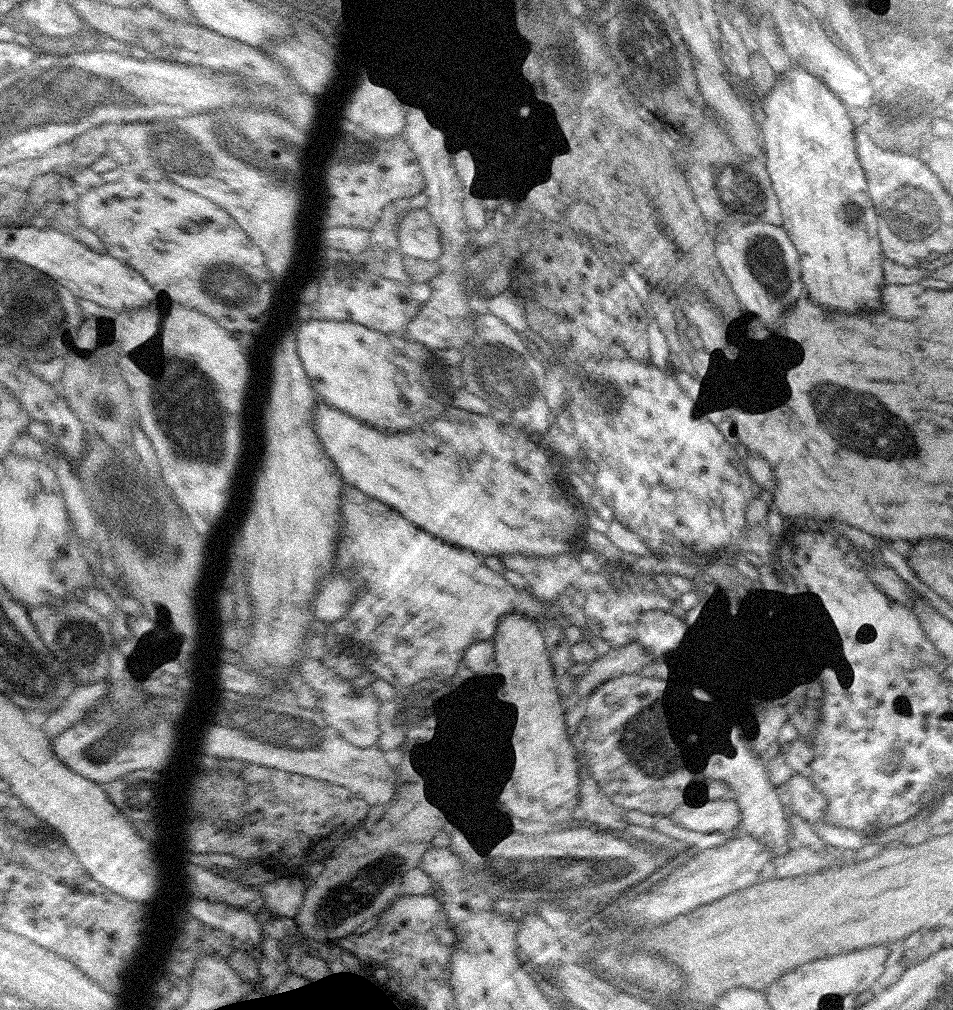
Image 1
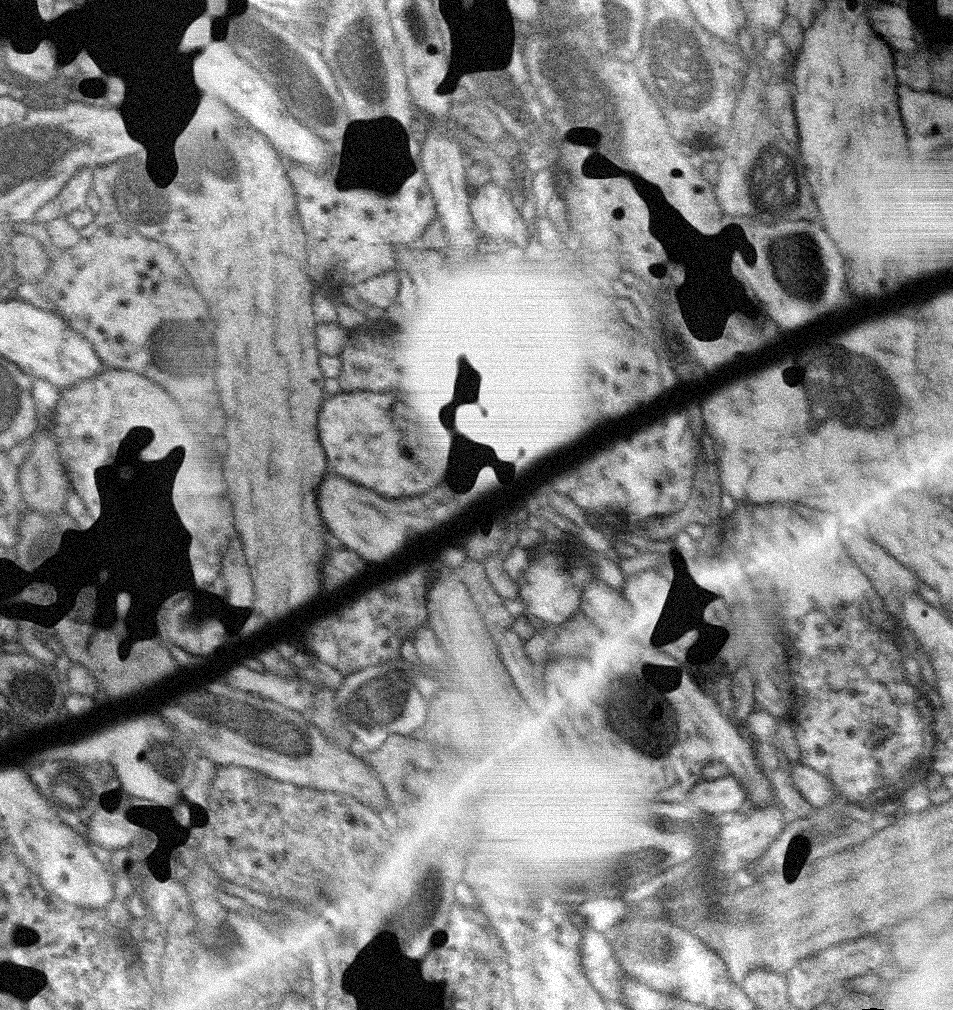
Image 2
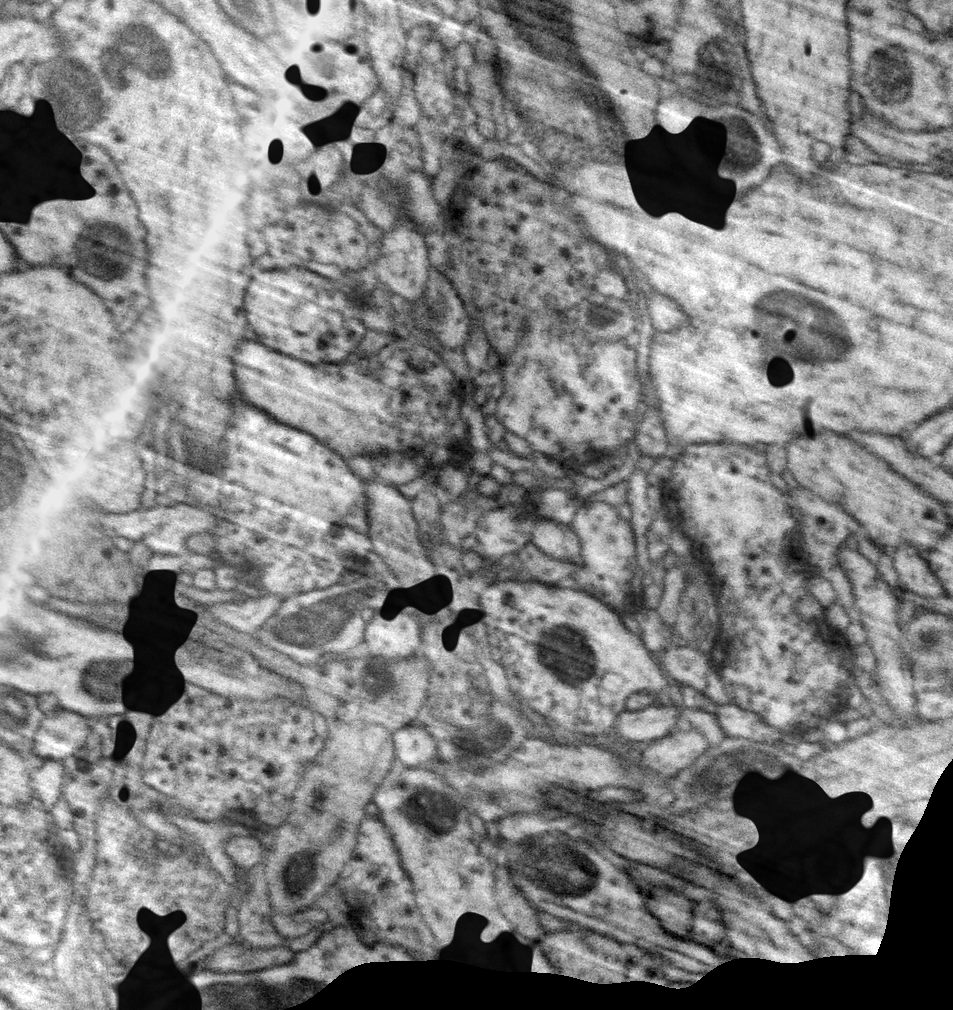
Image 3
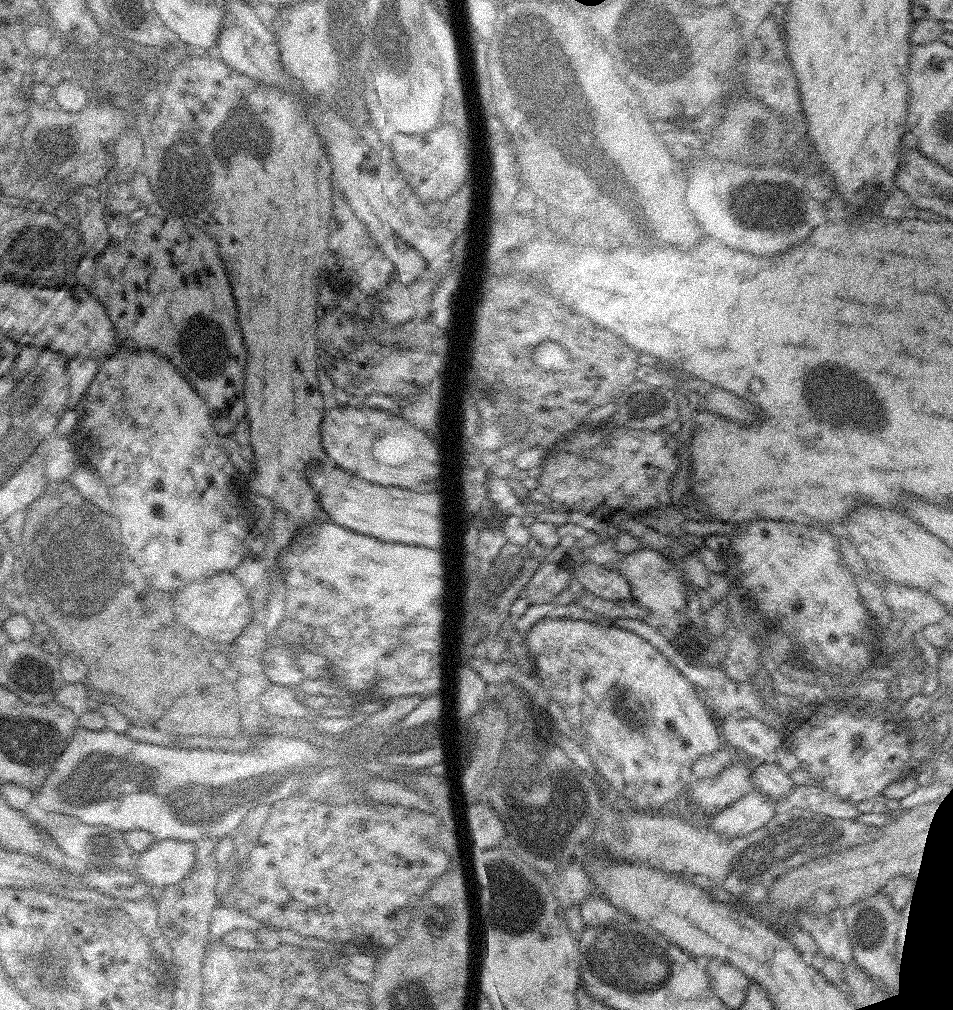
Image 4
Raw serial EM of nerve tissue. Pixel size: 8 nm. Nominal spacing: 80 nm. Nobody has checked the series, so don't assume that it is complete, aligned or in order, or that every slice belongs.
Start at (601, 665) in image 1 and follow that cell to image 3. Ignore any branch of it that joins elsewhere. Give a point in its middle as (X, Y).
(539, 567)

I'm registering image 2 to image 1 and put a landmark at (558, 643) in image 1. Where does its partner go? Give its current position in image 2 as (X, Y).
(498, 622)

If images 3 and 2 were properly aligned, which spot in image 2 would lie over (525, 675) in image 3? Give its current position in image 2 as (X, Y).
(603, 741)

